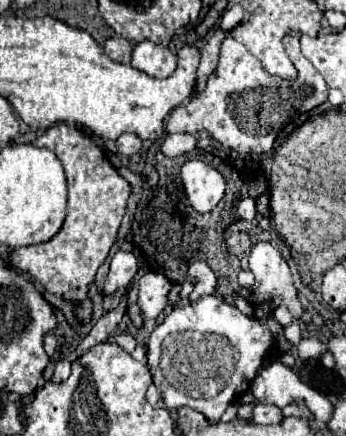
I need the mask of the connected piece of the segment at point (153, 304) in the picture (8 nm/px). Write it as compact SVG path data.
M148 272L138 280L138 306L146 318L156 318L166 308L170 280L160 272Z

